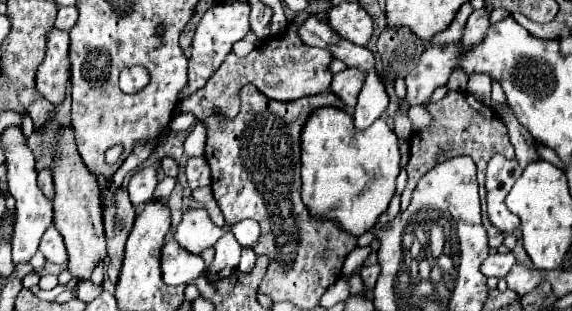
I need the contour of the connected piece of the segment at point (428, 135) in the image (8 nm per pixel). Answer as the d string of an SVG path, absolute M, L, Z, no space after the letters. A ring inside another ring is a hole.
M451 91L445 99L425 105L425 109L431 113L431 125L421 131L415 131L411 137L411 159L407 165L407 185L405 185L405 191L401 193L401 207L405 209L409 206L413 189L417 181L427 173L427 169L433 169L435 165L447 161L447 157L453 159L453 157L467 155L477 165L482 223L487 232L488 244L491 248L498 248L504 241L504 235L491 224L487 214L485 171L487 159L495 153L503 153L509 159L515 157L505 123L501 123L501 119L493 113L491 107L487 107L485 103L479 103L469 93L461 93L461 91Z

